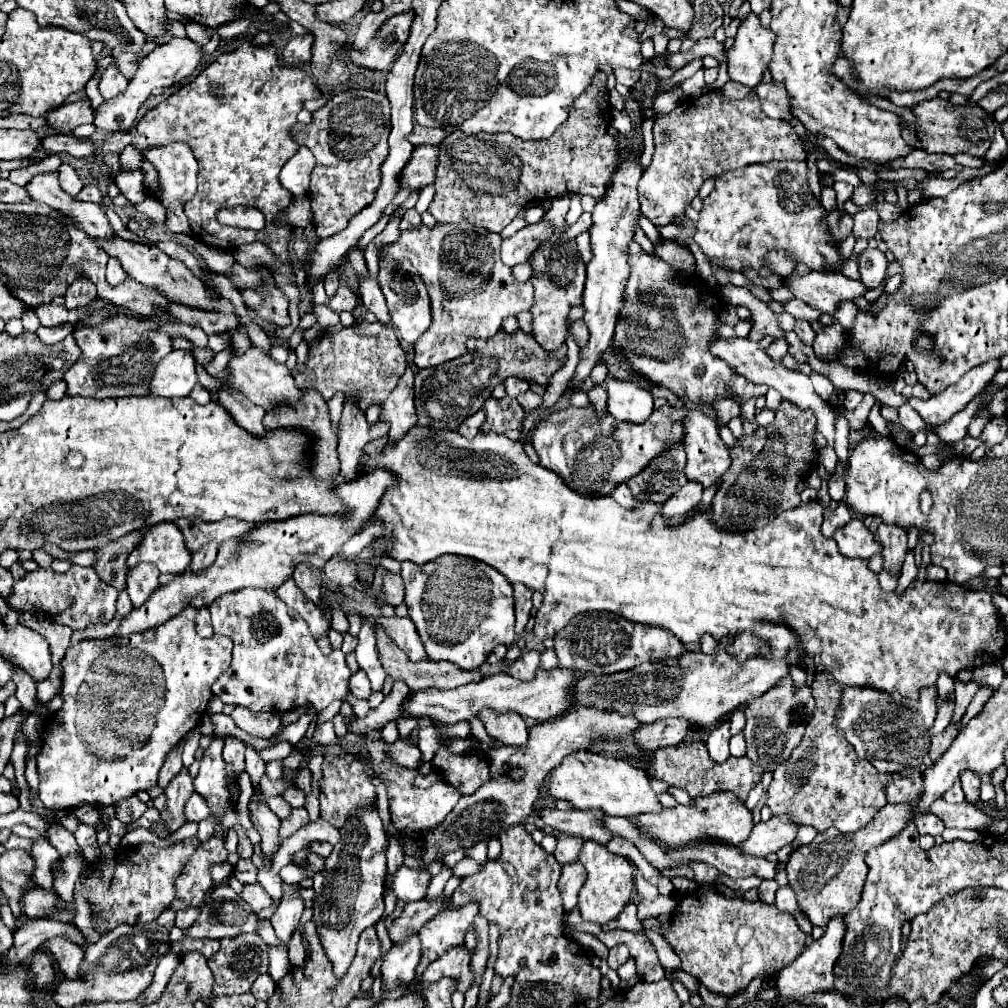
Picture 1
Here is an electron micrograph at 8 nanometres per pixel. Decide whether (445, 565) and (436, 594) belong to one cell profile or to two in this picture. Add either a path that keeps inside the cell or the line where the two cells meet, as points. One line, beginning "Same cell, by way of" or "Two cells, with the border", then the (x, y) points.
Same cell, by way of (441, 580)

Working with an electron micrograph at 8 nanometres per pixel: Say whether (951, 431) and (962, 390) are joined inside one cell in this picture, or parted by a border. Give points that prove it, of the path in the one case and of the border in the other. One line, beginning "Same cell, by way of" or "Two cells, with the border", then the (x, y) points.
Two cells, with the border (935, 427), (949, 422), (954, 414), (964, 410), (971, 401), (975, 400), (978, 394), (984, 394)

